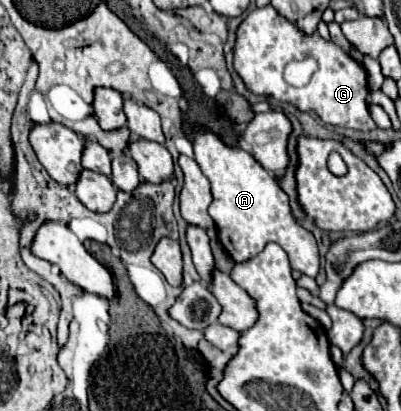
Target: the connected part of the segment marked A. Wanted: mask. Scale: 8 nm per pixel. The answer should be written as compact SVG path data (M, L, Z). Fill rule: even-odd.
M203 127L195 129L195 161L201 171L211 181L213 203L209 207L209 215L217 225L217 235L225 251L237 263L247 263L257 253L261 253L267 241L275 241L289 255L291 267L301 271L303 275L317 277L319 273L319 249L313 233L297 223L291 213L289 197L279 187L275 175L265 171L261 163L253 159L247 151L239 147L227 147L215 133L205 131Z

